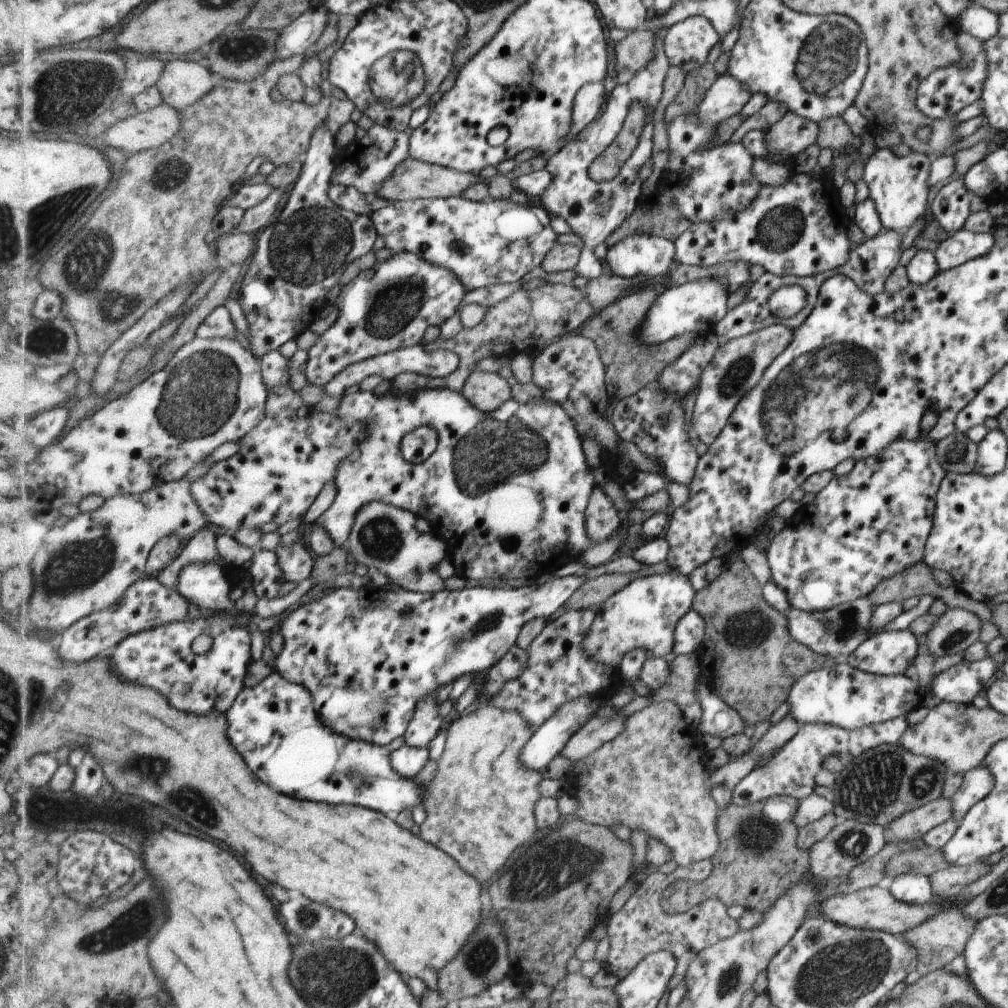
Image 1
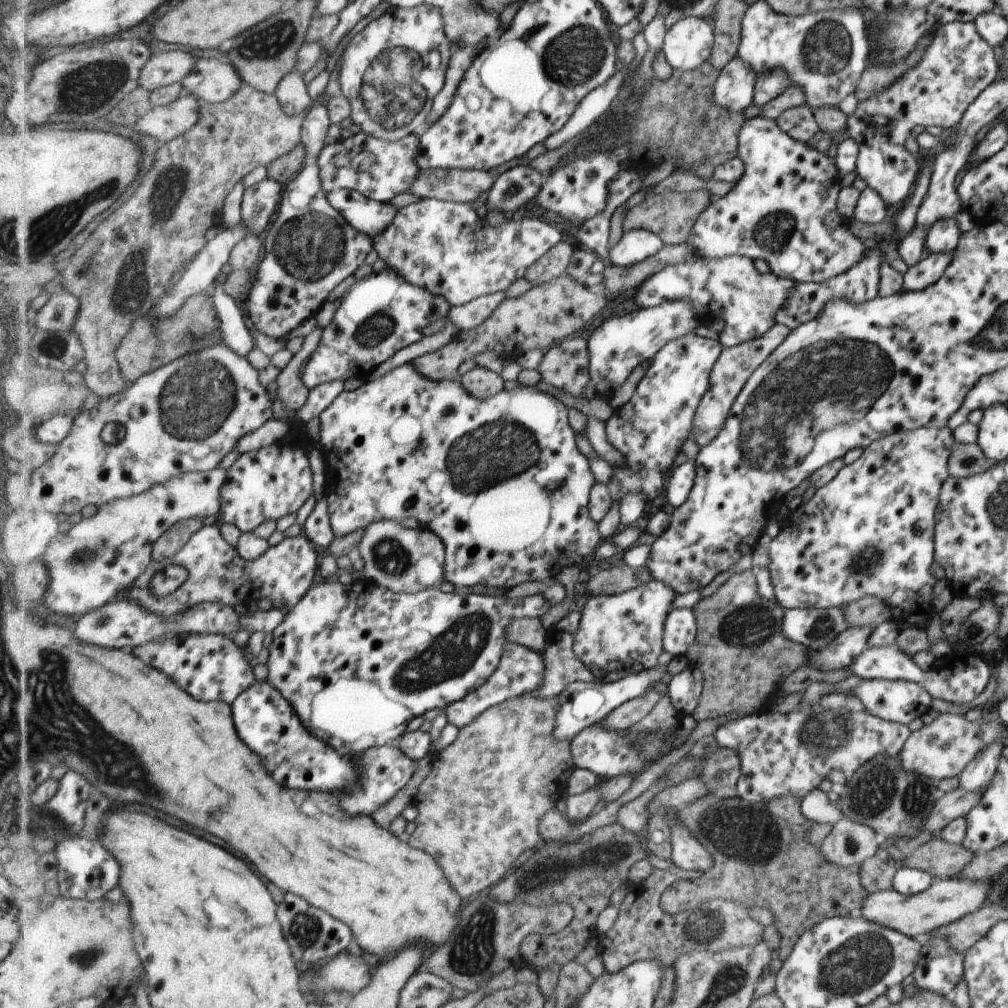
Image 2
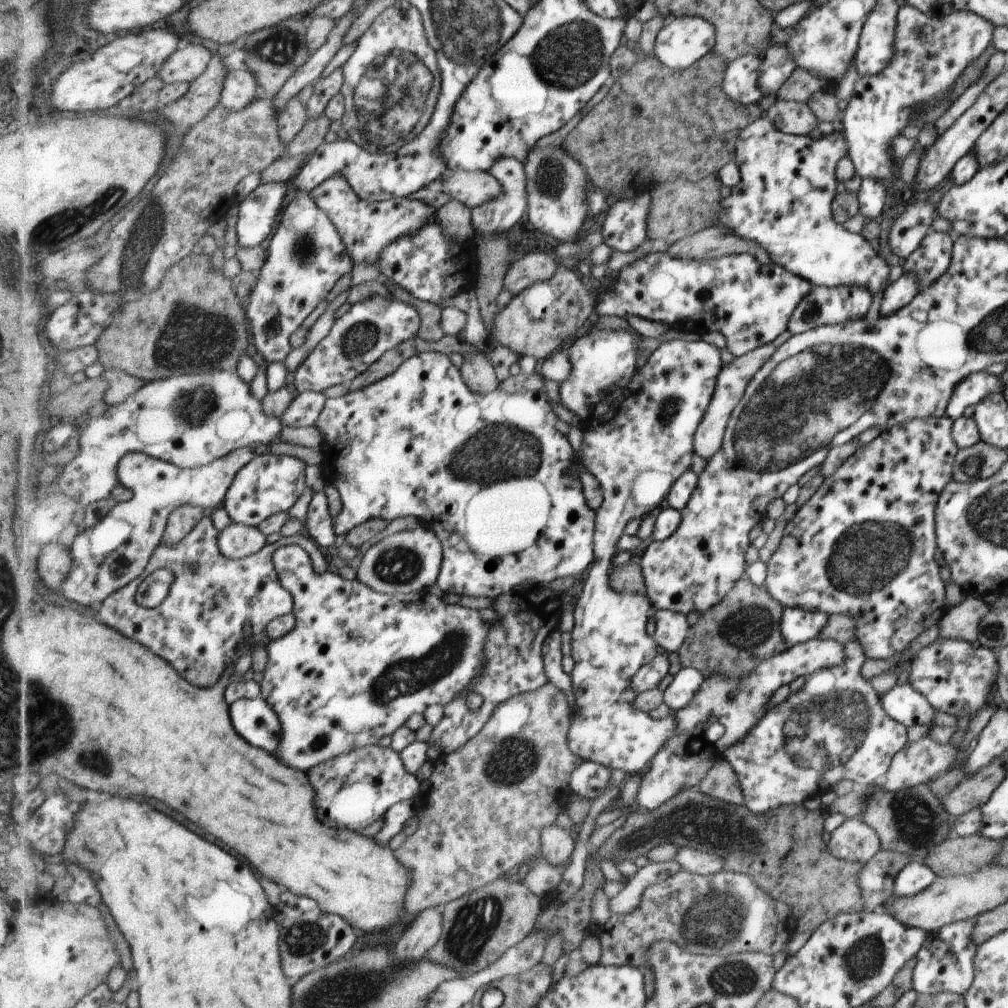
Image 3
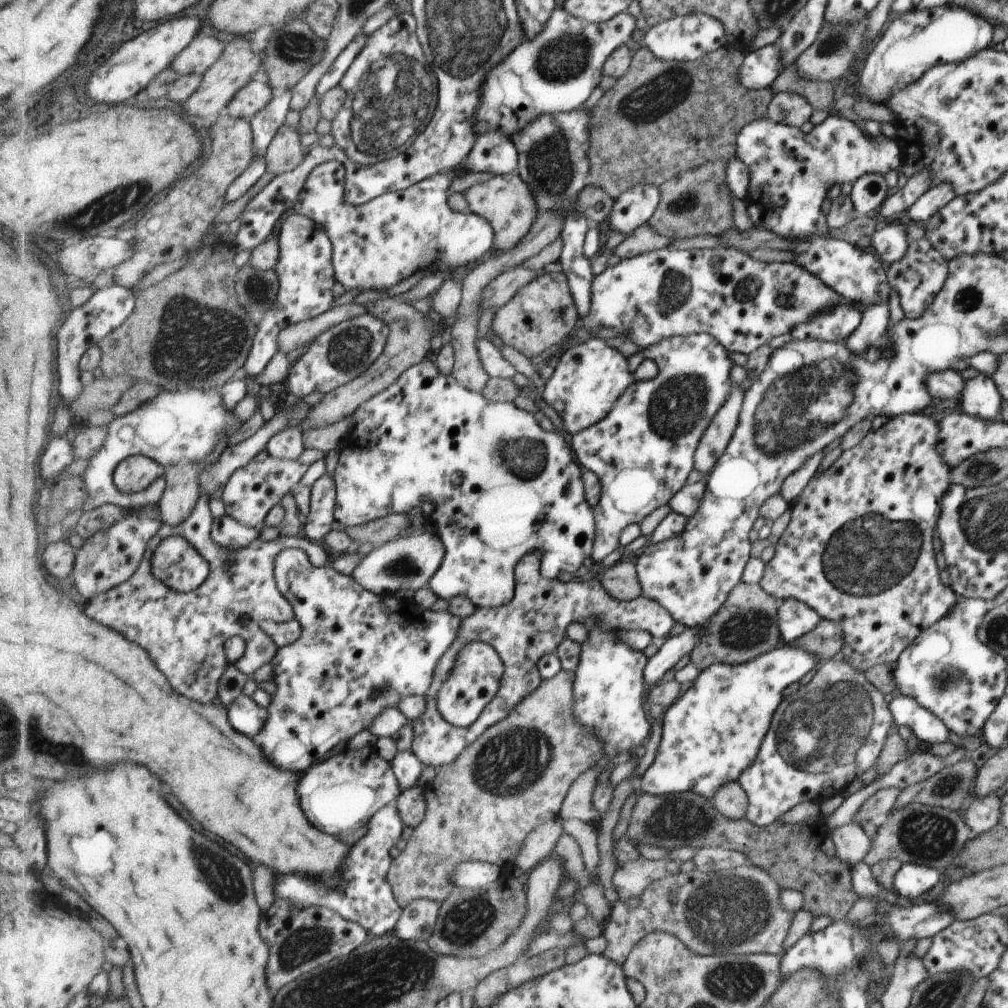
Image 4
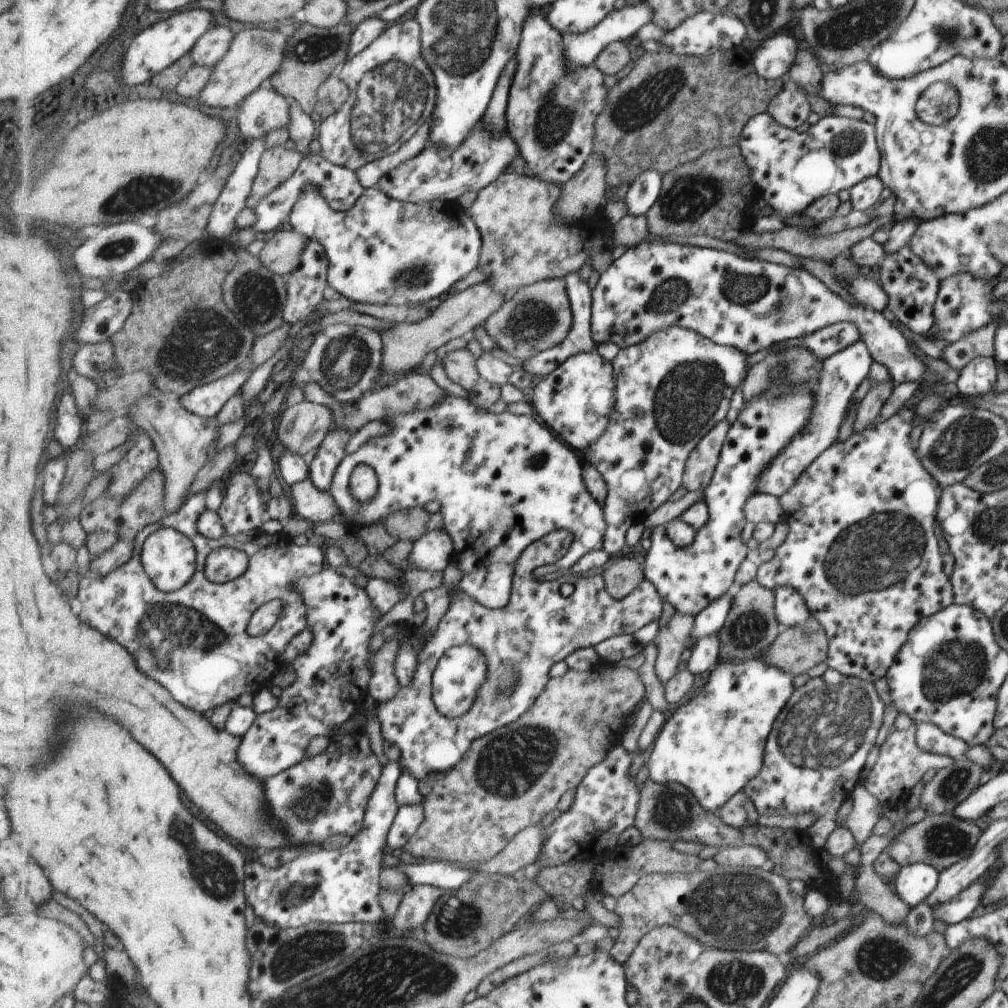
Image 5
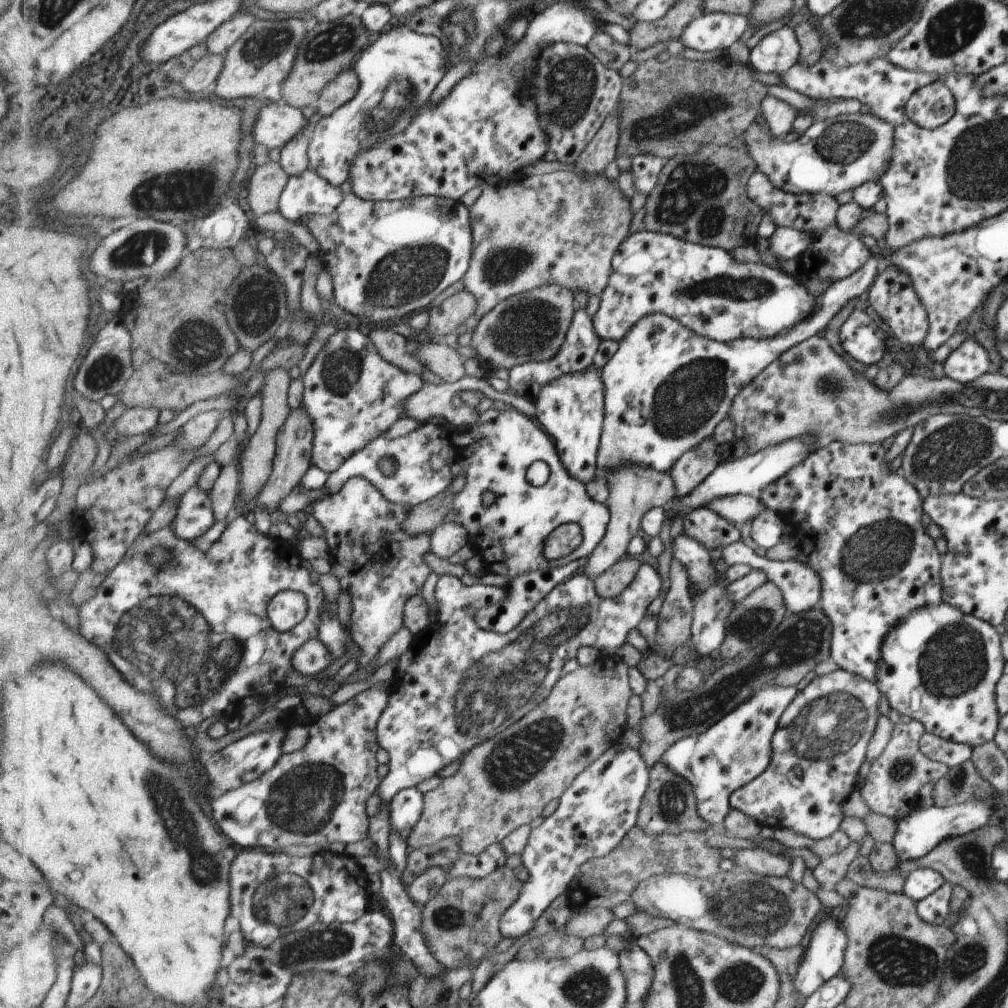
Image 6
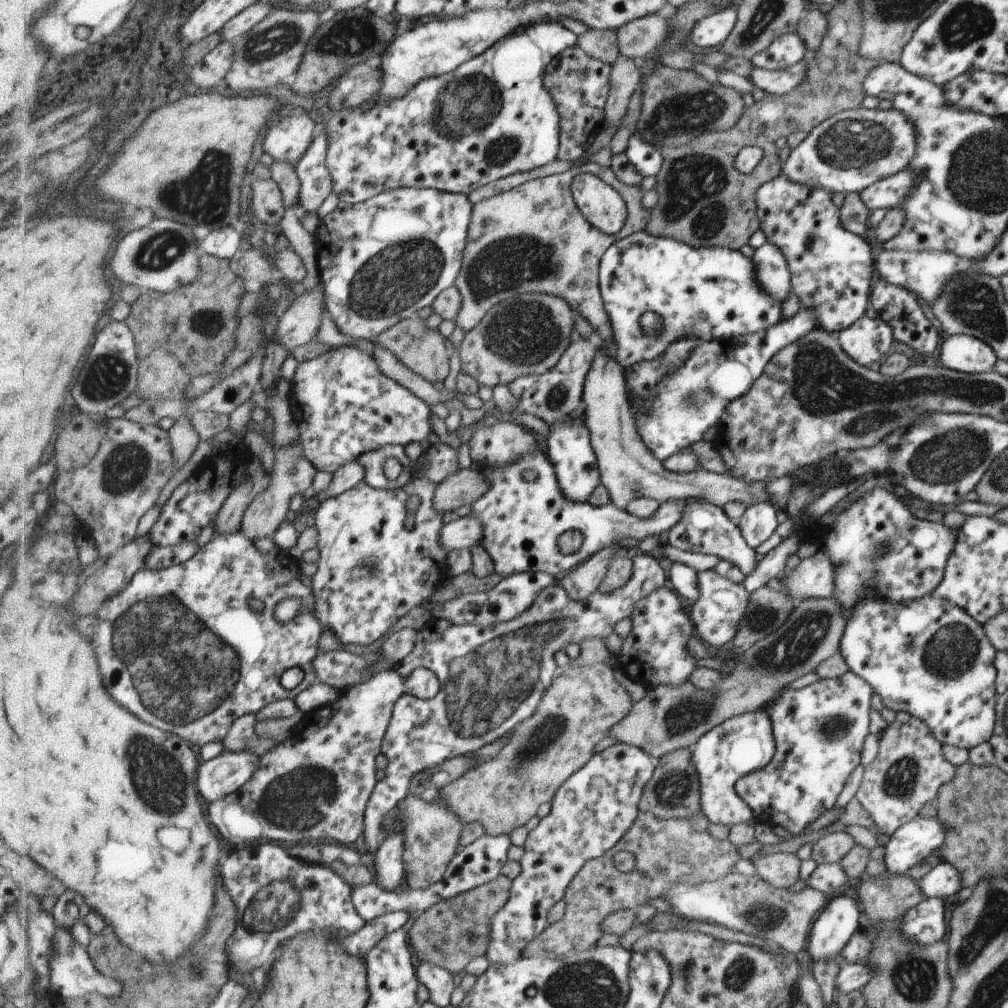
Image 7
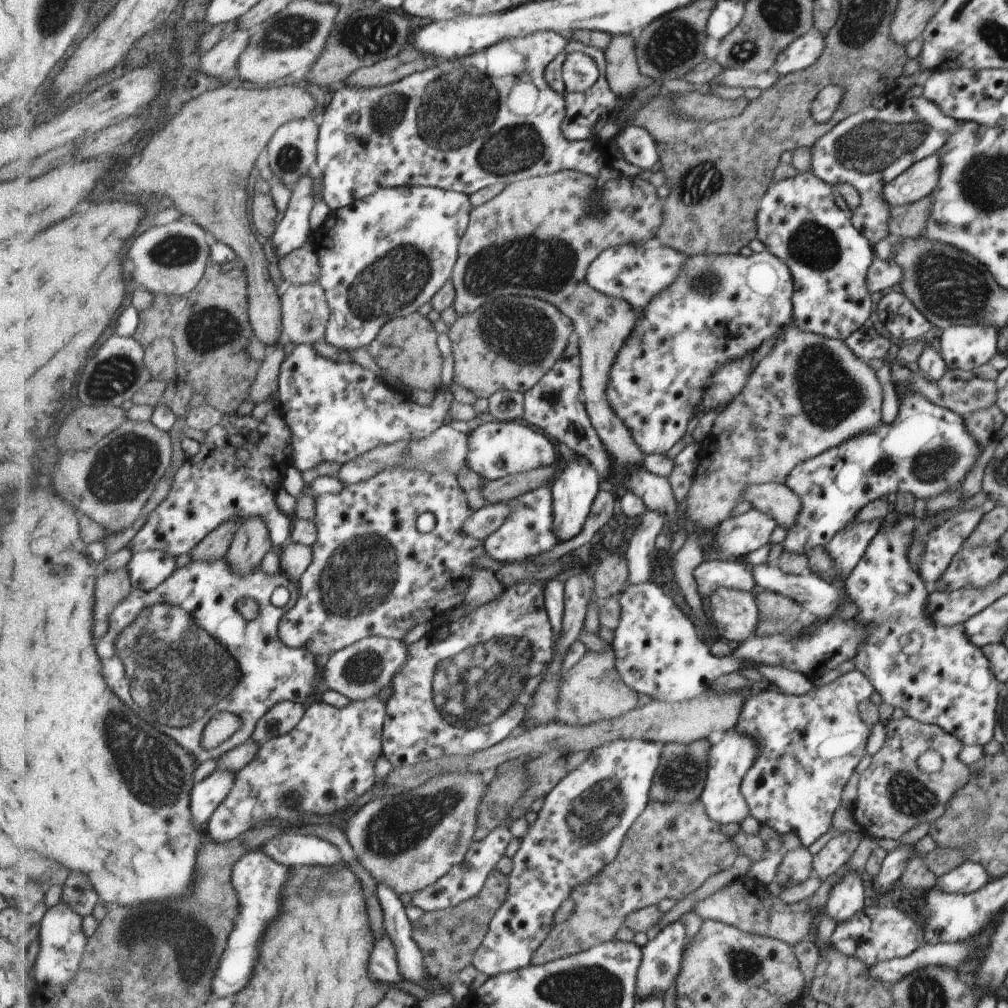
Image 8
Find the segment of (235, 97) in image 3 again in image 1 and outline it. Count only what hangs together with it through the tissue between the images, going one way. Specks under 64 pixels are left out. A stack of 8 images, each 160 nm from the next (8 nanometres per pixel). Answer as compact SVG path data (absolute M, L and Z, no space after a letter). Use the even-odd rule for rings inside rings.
M172 60L156 84L162 92L164 102L181 111L206 97L214 90L218 79L209 66L187 60Z

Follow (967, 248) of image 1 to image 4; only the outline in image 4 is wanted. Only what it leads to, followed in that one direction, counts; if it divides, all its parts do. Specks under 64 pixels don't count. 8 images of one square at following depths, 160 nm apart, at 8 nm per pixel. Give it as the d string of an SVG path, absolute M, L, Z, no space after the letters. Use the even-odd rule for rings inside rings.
M887 303L864 307L857 328L844 340L851 354L863 357L867 348L877 346L890 326Z

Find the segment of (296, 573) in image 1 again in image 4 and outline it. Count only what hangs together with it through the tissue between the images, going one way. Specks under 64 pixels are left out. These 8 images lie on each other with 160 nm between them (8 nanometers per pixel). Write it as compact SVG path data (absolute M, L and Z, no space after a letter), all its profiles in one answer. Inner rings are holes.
M200 493L199 500L194 506L193 512L177 526L171 526L163 522L159 532L148 543L146 556L141 561L141 566L137 569L134 576L122 585L108 590L106 593L98 594L87 600L85 613L94 621L100 622L113 630L119 631L127 640L137 642L143 646L155 662L159 662L159 670L163 670L171 682L171 686L197 702L211 704L215 696L219 694L219 682L223 678L223 672L229 668L229 665L235 666L239 671L251 676L257 672L261 666L271 664L275 655L278 653L276 642L261 627L263 621L272 620L278 623L288 623L296 618L294 606L286 599L279 590L276 576L276 559L279 554L287 549L304 550L310 557L315 567L329 565L329 554L323 548L322 543L312 541L309 537L301 536L286 537L281 535L272 541L261 541L257 539L248 547L225 547L215 542L212 538L212 529L214 524L214 514L210 507L209 495ZM173 535L184 536L207 560L210 564L210 573L207 580L203 582L197 590L188 593L180 593L170 589L169 585L161 582L152 571L152 556L157 545L165 538ZM233 636L240 636L245 640L245 651L241 658L234 664L229 664L225 659L225 650L223 642L227 642Z

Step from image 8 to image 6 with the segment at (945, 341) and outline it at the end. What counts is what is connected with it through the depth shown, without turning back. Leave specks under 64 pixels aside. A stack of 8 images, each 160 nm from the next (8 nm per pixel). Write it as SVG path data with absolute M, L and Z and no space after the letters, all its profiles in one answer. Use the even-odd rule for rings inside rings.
M968 336L944 359L942 371L950 379L966 383L989 373L992 366L985 348Z

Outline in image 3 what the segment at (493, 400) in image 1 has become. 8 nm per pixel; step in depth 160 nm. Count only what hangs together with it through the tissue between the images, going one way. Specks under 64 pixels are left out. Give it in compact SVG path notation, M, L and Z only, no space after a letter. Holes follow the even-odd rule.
M480 351L464 355L464 363L460 367L463 381L471 391L489 394L499 389L500 383L494 364L487 355Z

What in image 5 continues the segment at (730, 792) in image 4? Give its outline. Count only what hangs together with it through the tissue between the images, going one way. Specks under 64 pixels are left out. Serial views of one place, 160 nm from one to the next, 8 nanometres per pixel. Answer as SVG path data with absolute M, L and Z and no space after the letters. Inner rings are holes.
M742 790L726 800L723 806L718 808L717 815L729 828L736 830L751 827L758 819L751 799Z

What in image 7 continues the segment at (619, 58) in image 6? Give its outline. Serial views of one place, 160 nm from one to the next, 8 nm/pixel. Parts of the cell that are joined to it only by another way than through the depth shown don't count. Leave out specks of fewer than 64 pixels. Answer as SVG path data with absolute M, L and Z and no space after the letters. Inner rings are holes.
M587 29L584 33L578 35L578 45L588 55L611 65L621 55L618 31Z

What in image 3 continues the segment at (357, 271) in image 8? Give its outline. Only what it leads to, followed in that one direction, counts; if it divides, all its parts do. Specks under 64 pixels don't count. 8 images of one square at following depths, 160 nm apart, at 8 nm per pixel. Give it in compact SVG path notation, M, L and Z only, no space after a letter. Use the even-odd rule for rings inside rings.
M501 158L499 162L495 162L495 166L491 168L490 172L495 179L501 182L503 192L497 198L473 209L471 224L473 224L477 236L478 234L483 234L483 236L505 235L523 216L528 214L529 210L529 176L527 176L523 162L519 162L517 158ZM343 175L327 177L317 188L311 189L313 200L334 222L354 264L367 262L379 269L382 254L401 237L419 233L438 213L433 206L417 198L394 198L367 202L359 199L350 182Z

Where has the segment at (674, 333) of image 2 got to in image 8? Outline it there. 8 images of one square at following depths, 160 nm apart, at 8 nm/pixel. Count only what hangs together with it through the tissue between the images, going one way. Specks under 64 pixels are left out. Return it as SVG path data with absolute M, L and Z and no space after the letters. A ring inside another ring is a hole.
M578 456L576 462L566 462L563 470L559 470L552 486L554 497L554 531L561 541L571 540L581 534L590 516L598 492L605 486L602 476L592 467L585 458Z

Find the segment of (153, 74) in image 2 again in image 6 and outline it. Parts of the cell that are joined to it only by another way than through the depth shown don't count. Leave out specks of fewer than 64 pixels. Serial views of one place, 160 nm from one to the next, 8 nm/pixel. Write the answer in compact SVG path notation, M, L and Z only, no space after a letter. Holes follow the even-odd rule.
M239 12L234 17L226 20L208 38L205 46L207 52L220 55L227 54L228 50L237 42L253 24L255 24L253 12Z

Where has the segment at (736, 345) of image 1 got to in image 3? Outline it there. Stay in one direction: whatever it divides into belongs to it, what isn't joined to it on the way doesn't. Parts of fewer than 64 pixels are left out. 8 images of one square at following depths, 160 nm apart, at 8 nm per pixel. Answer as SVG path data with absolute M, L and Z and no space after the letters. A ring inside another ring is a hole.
M785 330L774 341L763 344L742 356L734 357L731 362L727 363L727 366L723 366L723 369L719 370L717 384L714 386L714 393L709 400L709 404L707 404L707 408L705 408L705 412L703 412L703 416L701 416L701 420L699 420L695 436L693 436L693 452L697 456L707 461L707 458L711 458L719 450L729 416L733 408L735 408L735 404L739 402L739 398L741 398L741 394L745 391L749 380L753 378L753 374L757 370L761 369L763 362L775 352L775 348L786 342L787 338L791 336L792 334Z

